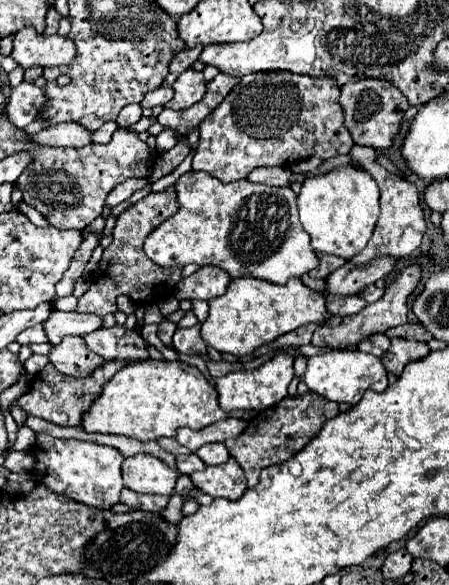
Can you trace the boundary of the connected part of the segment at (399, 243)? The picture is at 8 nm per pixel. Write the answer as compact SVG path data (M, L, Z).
M354 145L350 149L350 159L352 161L360 161L364 165L364 169L372 175L372 179L378 183L380 189L380 219L376 223L374 235L368 241L368 245L364 247L364 251L360 255L356 255L352 259L352 263L356 265L364 265L370 259L378 257L378 255L392 255L396 259L400 257L408 257L412 251L416 251L422 243L424 231L426 231L426 221L424 221L424 211L420 207L420 193L416 189L414 183L392 175L390 171L386 171L382 165L376 163L376 151L370 147L360 147Z

